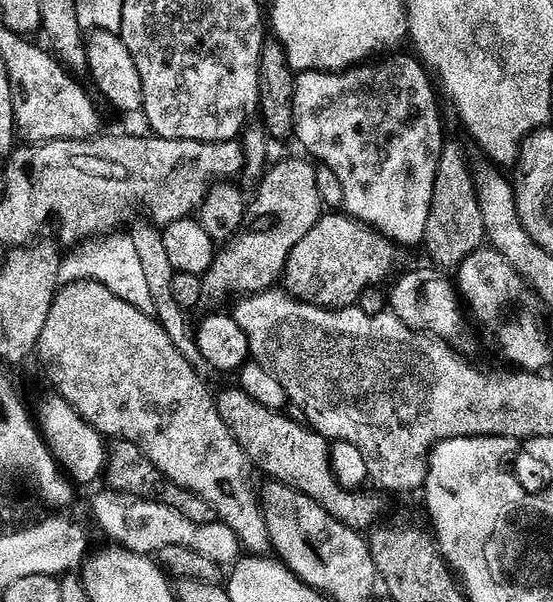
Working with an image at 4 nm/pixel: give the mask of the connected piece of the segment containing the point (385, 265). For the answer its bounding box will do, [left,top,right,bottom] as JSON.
[286,212,399,310]

